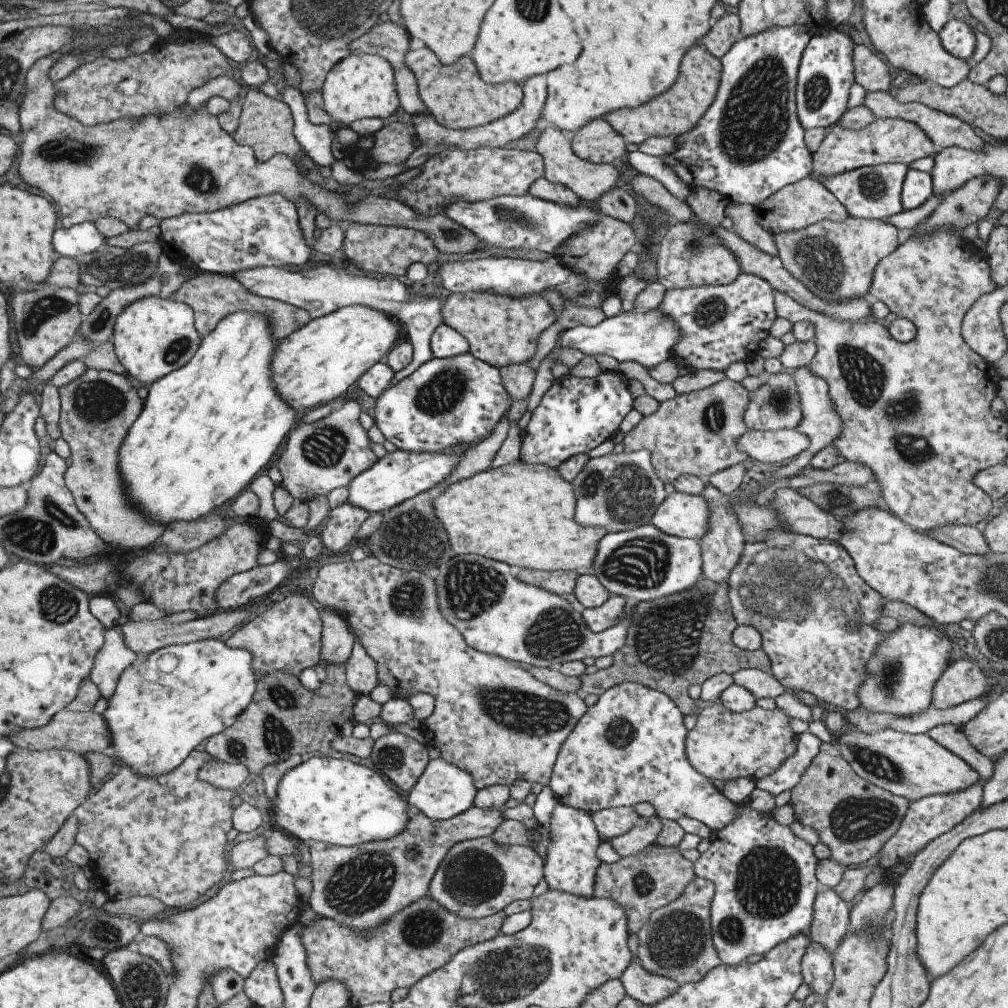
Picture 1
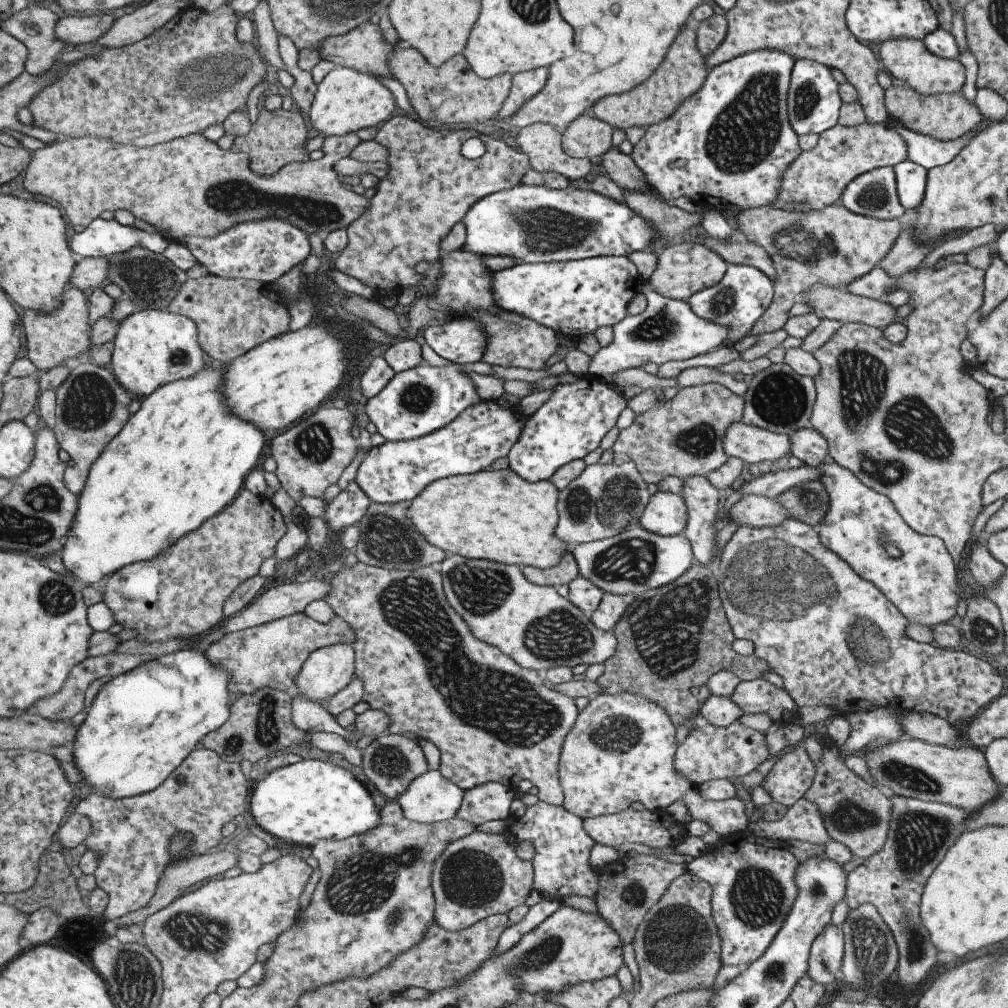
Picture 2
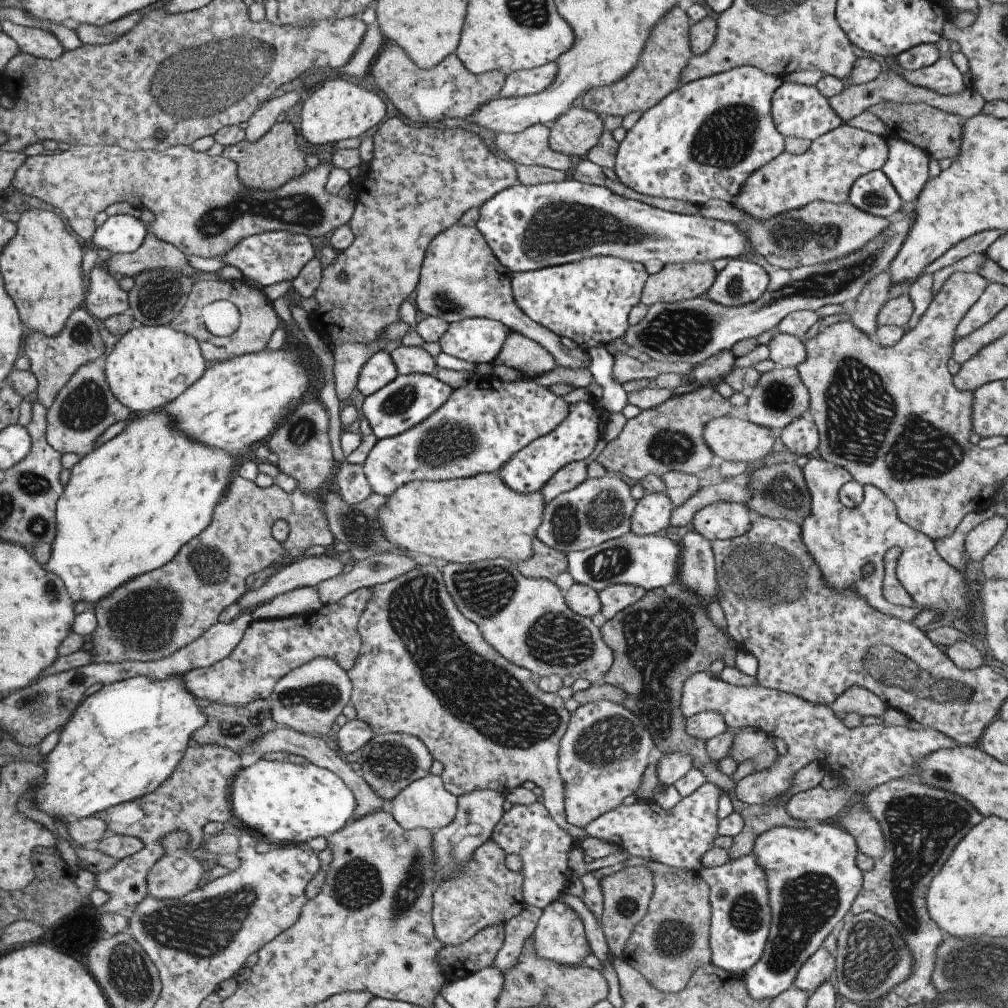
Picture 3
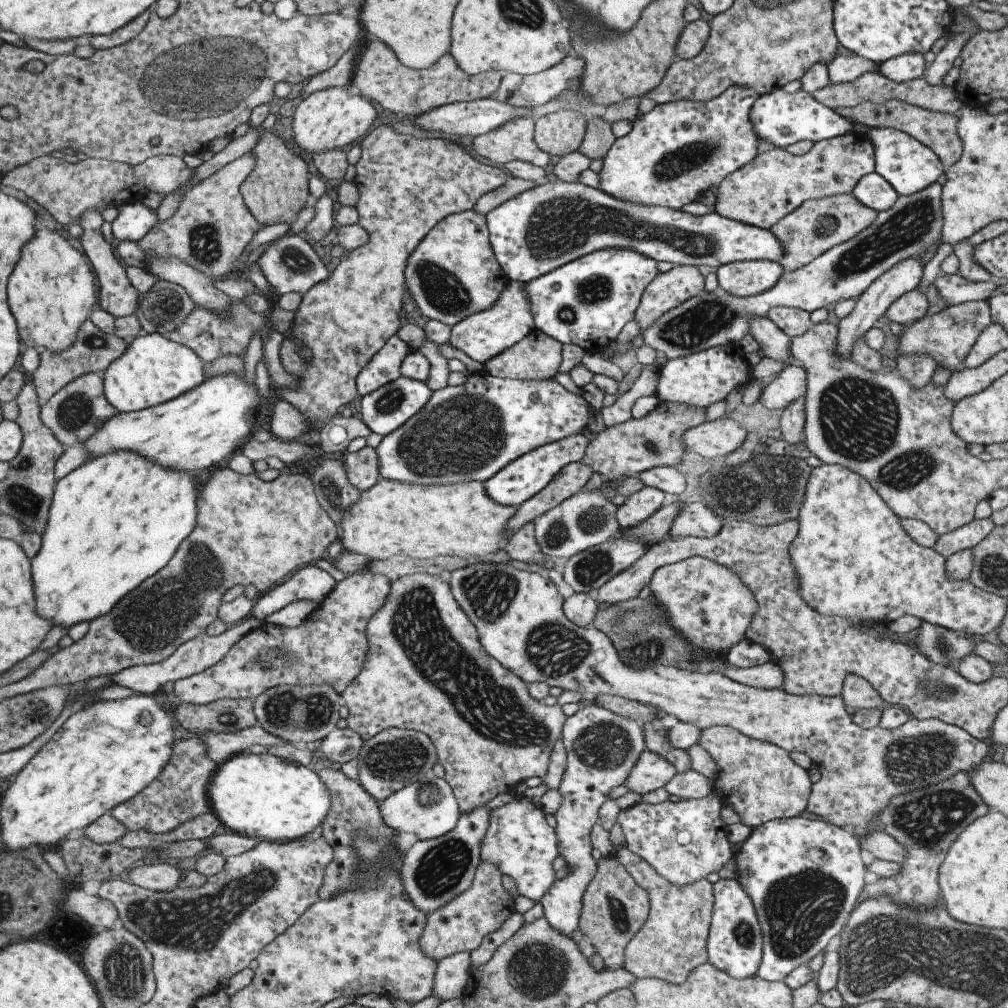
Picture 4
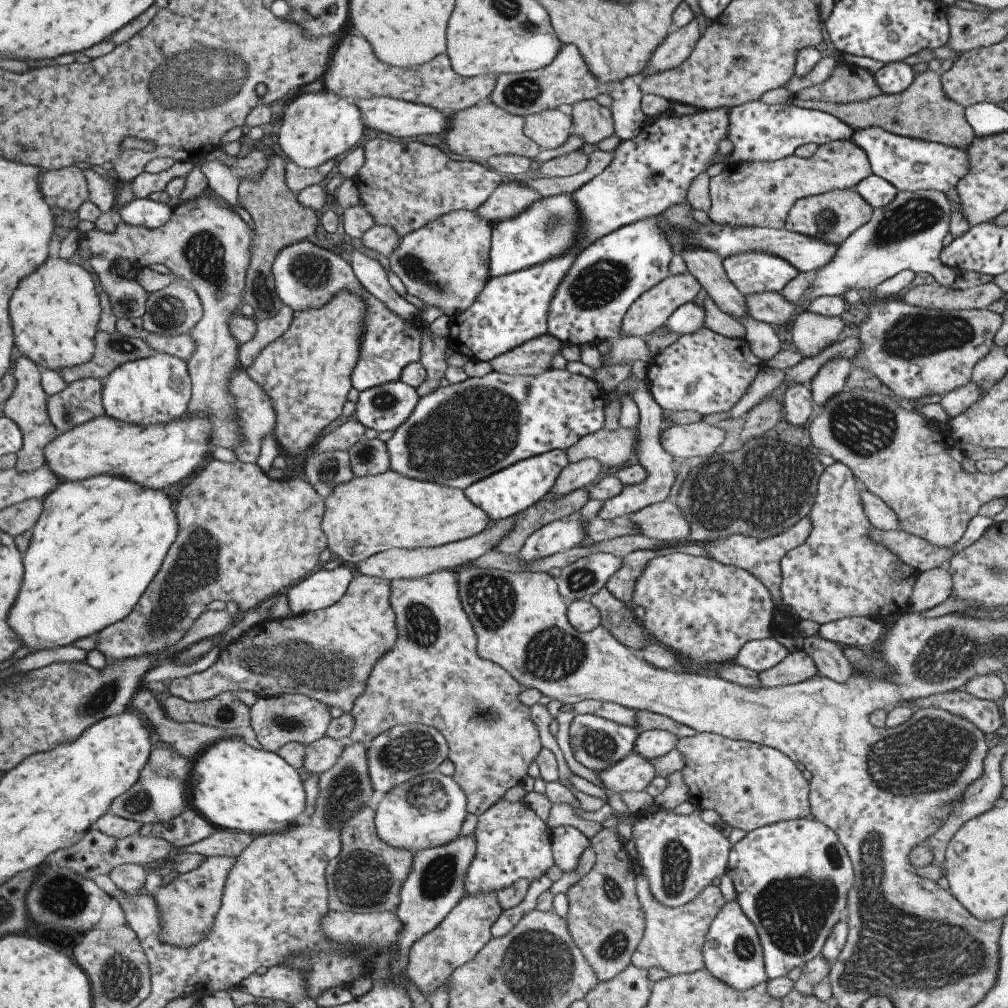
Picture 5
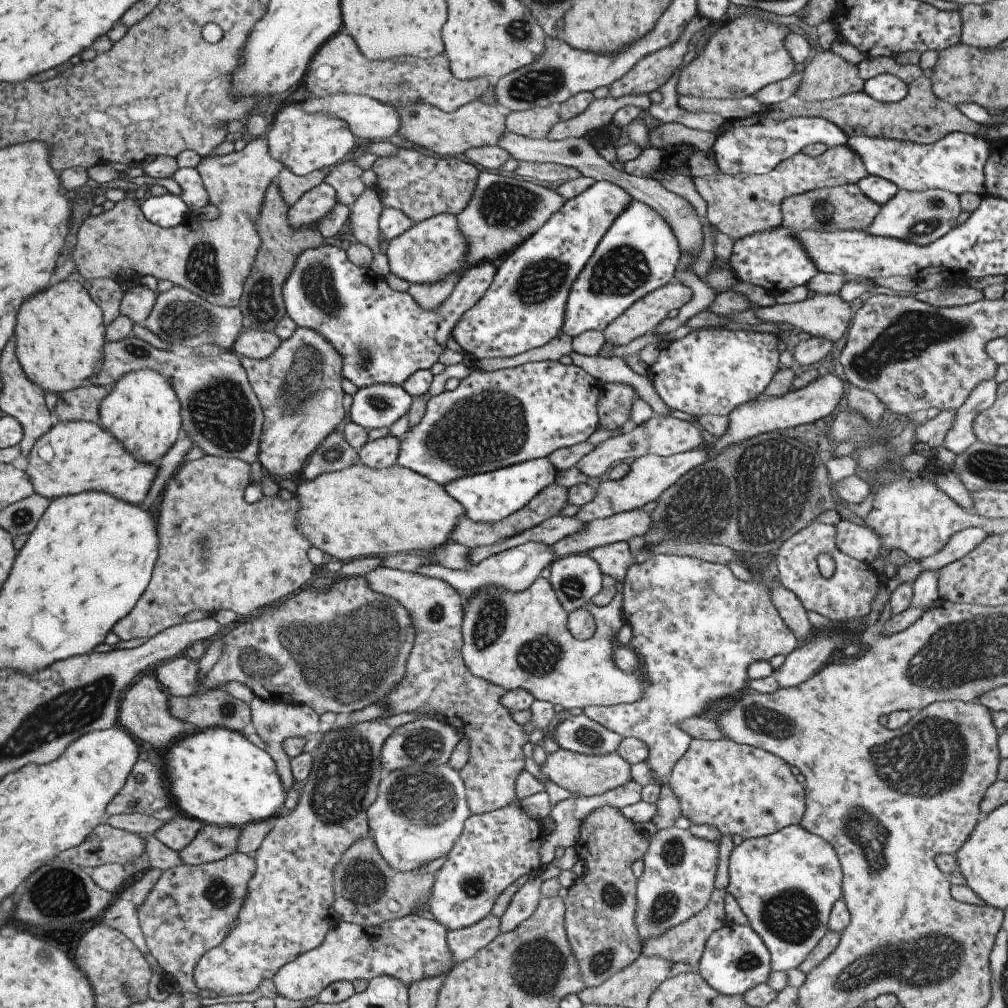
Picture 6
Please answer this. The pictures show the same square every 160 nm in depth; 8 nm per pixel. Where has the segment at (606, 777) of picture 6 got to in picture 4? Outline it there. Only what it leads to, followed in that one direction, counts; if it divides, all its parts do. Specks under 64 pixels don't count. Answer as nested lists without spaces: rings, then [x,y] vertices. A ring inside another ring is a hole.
[[[645,750],[637,757],[623,785],[631,792],[643,793],[661,788],[675,776],[674,766],[659,755]]]

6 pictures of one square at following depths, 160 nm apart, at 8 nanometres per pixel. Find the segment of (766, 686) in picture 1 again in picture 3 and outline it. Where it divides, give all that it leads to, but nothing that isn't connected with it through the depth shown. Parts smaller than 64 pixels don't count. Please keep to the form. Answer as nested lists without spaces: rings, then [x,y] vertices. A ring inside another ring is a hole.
[[[697,671],[683,681],[678,705],[684,717],[713,711],[721,715],[727,728],[757,729],[785,742],[786,753],[777,755],[773,766],[747,774],[735,782],[735,798],[745,804],[767,806],[790,787],[796,770],[811,761],[829,762],[831,770],[842,783],[834,789],[817,785],[801,791],[794,794],[785,806],[791,818],[805,824],[813,824],[816,820],[835,820],[856,797],[865,796],[872,788],[887,781],[911,777],[916,763],[928,754],[959,746],[951,737],[933,727],[873,724],[847,728],[829,705],[812,705],[791,693],[768,689],[758,682],[746,687],[735,686],[706,671]]]

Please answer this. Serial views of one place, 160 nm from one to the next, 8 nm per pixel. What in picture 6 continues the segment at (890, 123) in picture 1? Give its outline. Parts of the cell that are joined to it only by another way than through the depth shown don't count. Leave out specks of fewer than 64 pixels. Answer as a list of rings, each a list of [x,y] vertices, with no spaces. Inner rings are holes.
[[[843,145],[828,147],[825,149],[825,152],[822,152],[816,157],[808,157],[805,153],[799,151],[779,162],[778,165],[775,165],[773,170],[762,175],[750,175],[747,173],[724,175],[723,173],[717,172],[710,175],[693,176],[690,175],[691,172],[687,165],[681,165],[678,168],[678,173],[691,179],[697,194],[706,202],[705,221],[711,224],[717,231],[725,233],[734,240],[778,227],[782,219],[780,202],[783,201],[785,197],[798,195],[813,189],[856,184],[858,180],[861,180],[866,175],[866,170],[864,169],[861,159],[849,147]]]

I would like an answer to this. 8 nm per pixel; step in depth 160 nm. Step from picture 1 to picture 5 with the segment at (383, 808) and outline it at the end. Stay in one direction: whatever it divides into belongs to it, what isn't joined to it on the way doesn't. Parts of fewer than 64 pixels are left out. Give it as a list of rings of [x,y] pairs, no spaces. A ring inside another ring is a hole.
[[[235,735],[216,740],[205,747],[191,760],[191,768],[186,778],[189,793],[188,806],[199,813],[213,827],[238,830],[252,836],[276,833],[287,830],[291,825],[304,819],[304,792],[299,774],[289,766],[277,753],[253,748]]]

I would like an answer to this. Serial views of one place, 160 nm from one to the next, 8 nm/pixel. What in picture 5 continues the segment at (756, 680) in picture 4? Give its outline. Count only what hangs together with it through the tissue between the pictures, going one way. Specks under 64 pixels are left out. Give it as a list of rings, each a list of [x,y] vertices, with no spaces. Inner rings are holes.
[[[805,651],[786,654],[776,665],[757,673],[760,686],[778,687],[800,683],[817,674],[816,666]]]

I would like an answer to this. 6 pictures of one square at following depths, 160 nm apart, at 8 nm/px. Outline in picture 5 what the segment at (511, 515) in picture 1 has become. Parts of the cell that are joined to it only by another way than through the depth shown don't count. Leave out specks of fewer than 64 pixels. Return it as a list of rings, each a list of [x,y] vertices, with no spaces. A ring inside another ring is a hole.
[[[391,469],[378,475],[353,476],[348,481],[336,484],[323,500],[324,511],[320,526],[326,538],[326,546],[334,558],[352,568],[372,554],[387,549],[431,548],[462,541],[479,534],[491,523],[478,506],[467,500],[462,489],[412,479]]]

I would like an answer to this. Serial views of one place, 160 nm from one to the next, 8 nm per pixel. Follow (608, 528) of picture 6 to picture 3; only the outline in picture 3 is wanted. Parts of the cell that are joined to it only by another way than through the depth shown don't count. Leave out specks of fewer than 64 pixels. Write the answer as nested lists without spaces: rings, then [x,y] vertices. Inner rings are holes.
[[[718,502],[704,506],[691,517],[691,528],[709,542],[743,534],[753,514],[743,503]]]

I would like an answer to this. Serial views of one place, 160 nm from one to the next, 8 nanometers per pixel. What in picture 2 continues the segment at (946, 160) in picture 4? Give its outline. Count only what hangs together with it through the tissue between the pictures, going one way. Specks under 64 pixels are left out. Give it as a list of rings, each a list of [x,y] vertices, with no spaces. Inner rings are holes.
[[[901,83],[884,90],[883,104],[887,116],[918,135],[932,136],[938,141],[954,141],[974,128],[982,117],[977,107],[965,101],[962,93],[922,95]]]

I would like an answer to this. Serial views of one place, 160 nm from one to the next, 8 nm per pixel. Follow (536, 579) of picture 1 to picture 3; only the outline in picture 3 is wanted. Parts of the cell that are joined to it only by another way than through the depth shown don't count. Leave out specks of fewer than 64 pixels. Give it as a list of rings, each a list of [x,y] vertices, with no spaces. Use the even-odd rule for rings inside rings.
[[[536,536],[532,538],[530,557],[517,561],[515,568],[525,577],[555,581],[555,576],[566,570],[565,554],[545,546]]]

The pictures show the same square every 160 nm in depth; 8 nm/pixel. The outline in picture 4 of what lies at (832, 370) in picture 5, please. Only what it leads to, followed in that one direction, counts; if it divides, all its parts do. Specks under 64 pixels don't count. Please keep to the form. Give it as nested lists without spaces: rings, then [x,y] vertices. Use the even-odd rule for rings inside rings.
[[[920,257],[913,259],[905,259],[897,264],[894,264],[889,270],[880,274],[858,297],[851,312],[844,316],[838,322],[837,334],[835,339],[835,355],[841,359],[850,358],[850,352],[854,342],[862,336],[862,334],[873,326],[873,322],[883,315],[888,306],[894,300],[897,300],[902,294],[917,288],[922,277],[923,265],[918,261]]]

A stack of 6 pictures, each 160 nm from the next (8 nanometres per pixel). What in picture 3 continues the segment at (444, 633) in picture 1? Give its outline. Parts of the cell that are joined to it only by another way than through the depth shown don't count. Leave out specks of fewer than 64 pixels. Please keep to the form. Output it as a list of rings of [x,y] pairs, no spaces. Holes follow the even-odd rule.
[[[433,561],[422,563],[421,566],[415,567],[397,578],[391,579],[386,583],[381,583],[369,588],[372,590],[372,597],[366,604],[365,610],[361,613],[357,623],[357,632],[360,636],[360,649],[355,659],[353,668],[347,672],[347,678],[351,683],[350,702],[349,705],[355,710],[356,718],[364,722],[374,735],[383,735],[384,733],[405,733],[416,736],[427,747],[432,760],[437,760],[441,763],[442,772],[440,779],[442,785],[447,792],[450,792],[456,798],[462,797],[475,789],[489,789],[498,792],[501,795],[506,795],[514,788],[517,788],[525,780],[533,782],[537,788],[541,788],[543,797],[543,806],[550,814],[551,820],[555,821],[557,826],[560,826],[564,831],[567,831],[573,842],[579,844],[585,840],[586,834],[582,828],[570,825],[564,817],[563,806],[563,787],[558,773],[558,742],[565,732],[570,713],[563,705],[564,700],[559,698],[555,693],[544,693],[539,690],[536,685],[535,678],[523,670],[517,668],[509,662],[505,662],[505,658],[501,658],[481,636],[479,630],[473,622],[467,622],[467,618],[463,618],[459,614],[459,610],[455,608],[453,600],[449,598],[441,574],[435,568]]]

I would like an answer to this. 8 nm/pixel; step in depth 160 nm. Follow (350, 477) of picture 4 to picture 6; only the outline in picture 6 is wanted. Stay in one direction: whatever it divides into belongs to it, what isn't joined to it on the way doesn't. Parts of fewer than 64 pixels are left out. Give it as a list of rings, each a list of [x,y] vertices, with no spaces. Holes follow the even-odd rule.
[[[386,435],[366,442],[358,449],[358,458],[369,468],[382,469],[395,464],[399,452],[400,439]]]

